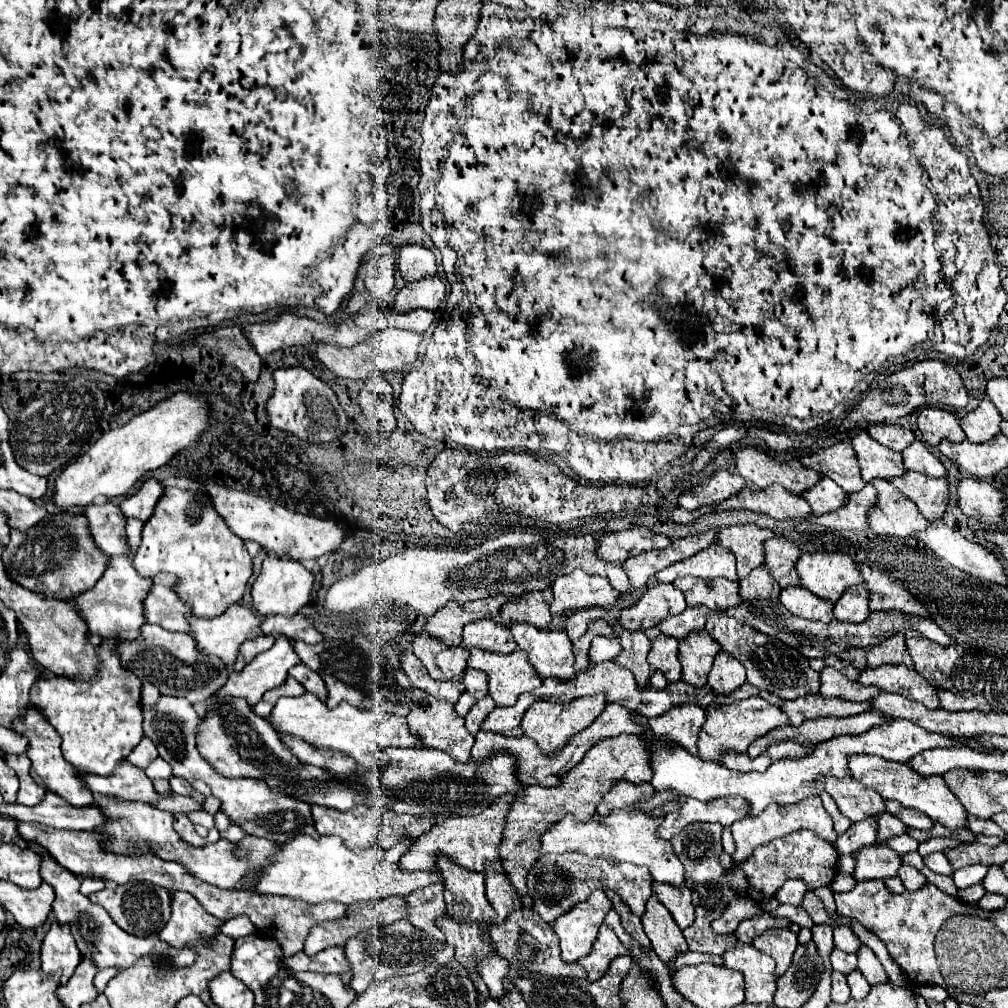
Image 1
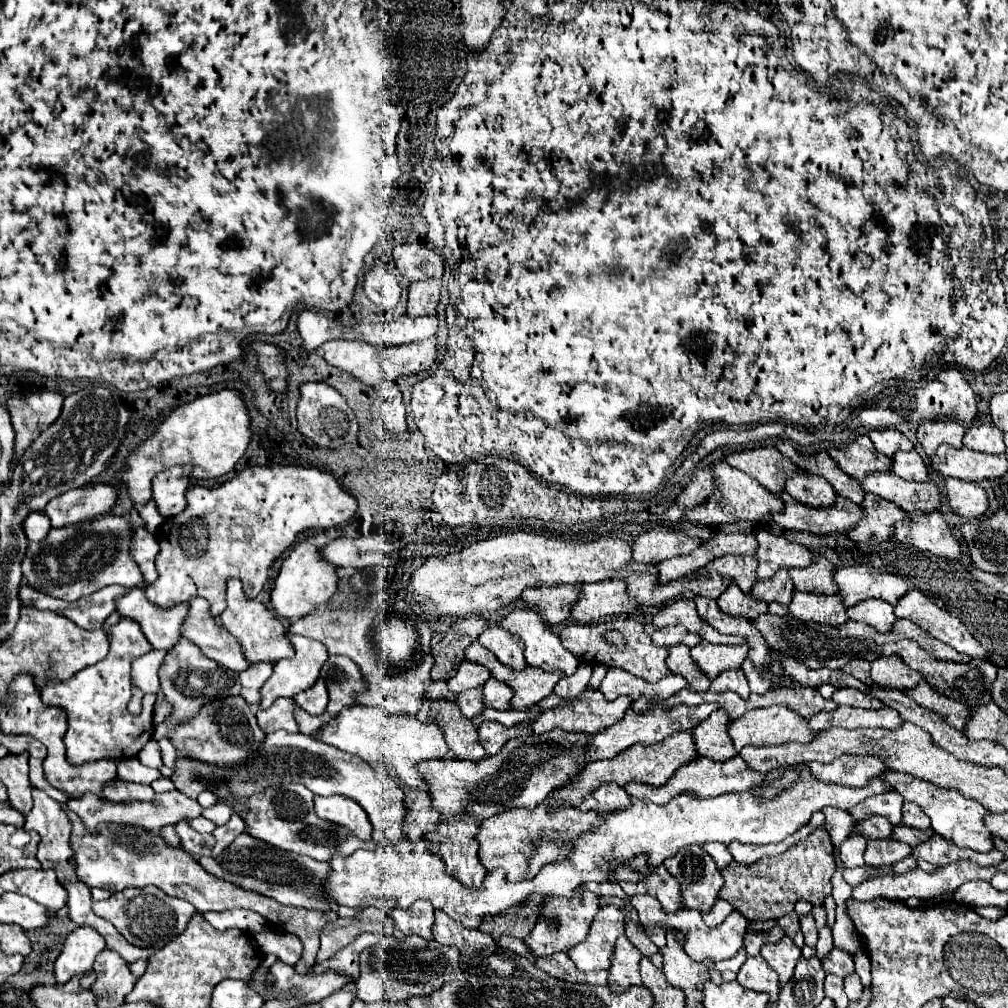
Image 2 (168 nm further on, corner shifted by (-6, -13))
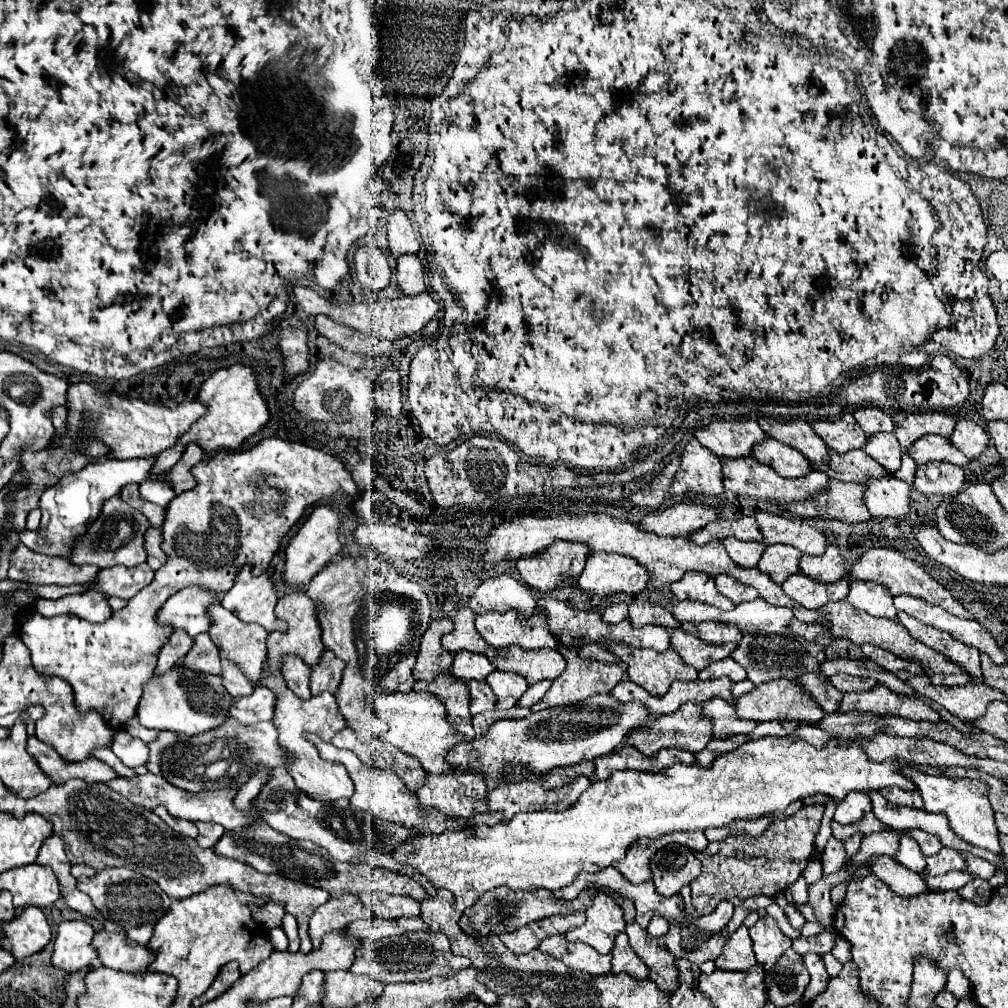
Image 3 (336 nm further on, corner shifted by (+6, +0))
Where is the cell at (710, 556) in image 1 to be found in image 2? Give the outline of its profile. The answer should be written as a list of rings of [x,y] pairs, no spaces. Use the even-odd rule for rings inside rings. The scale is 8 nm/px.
[[[724,555],[724,557],[718,557],[716,561],[710,561],[706,569],[714,569],[722,575],[732,577],[732,581],[748,593],[756,583],[758,559],[752,555]]]

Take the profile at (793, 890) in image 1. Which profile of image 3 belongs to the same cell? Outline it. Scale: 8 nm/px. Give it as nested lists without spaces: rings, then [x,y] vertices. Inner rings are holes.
[[[800,876],[800,880],[796,880],[796,884],[792,884],[792,888],[788,888],[788,890],[790,890],[794,902],[802,904],[802,902],[808,900],[808,892],[806,892],[808,888],[806,888],[806,882],[804,882],[804,876]]]

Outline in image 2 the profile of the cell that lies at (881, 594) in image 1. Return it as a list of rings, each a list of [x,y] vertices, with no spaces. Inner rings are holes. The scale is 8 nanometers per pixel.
[[[920,591],[906,593],[904,599],[898,601],[894,613],[896,617],[914,621],[924,631],[928,631],[932,637],[936,637],[942,643],[948,643],[960,653],[966,653],[978,659],[990,659],[990,653],[974,639],[974,635],[956,615],[936,607]]]

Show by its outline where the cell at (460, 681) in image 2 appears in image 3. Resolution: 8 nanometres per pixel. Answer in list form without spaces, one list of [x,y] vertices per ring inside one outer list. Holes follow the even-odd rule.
[[[456,652],[450,674],[460,680],[484,680],[490,672],[494,672],[494,664],[484,654],[474,652]]]

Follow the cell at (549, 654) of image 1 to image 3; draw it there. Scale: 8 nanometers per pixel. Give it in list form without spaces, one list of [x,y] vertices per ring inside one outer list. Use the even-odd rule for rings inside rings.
[[[496,576],[496,578],[486,578],[476,592],[470,596],[468,606],[472,608],[474,614],[484,614],[488,610],[498,610],[498,612],[508,612],[516,610],[518,620],[526,624],[536,612],[536,602],[532,598],[532,592],[512,576]]]

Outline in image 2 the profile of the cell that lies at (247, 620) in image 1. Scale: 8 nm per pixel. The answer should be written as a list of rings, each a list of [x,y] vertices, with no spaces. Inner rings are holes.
[[[240,579],[228,581],[228,607],[220,615],[220,621],[232,635],[238,637],[238,641],[244,645],[244,653],[250,661],[274,663],[282,657],[292,657],[292,653],[294,653],[294,647],[286,637],[286,627],[282,625],[282,621],[264,603],[246,597]]]

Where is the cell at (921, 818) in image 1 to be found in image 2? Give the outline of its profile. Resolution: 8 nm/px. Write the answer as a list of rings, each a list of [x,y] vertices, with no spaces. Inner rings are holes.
[[[904,801],[904,823],[916,829],[930,829],[928,815],[920,809],[920,805],[912,801]]]

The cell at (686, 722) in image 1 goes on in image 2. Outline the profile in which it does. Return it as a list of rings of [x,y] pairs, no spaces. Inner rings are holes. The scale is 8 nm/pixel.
[[[718,709],[706,721],[702,721],[702,725],[692,731],[698,753],[704,757],[712,757],[714,761],[726,761],[730,757],[736,757],[738,751],[728,737],[730,723],[732,717],[724,709]]]

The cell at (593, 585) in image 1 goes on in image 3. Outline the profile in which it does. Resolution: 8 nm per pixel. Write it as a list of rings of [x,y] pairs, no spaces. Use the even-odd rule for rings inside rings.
[[[592,552],[576,588],[590,598],[606,600],[614,594],[638,594],[644,590],[646,582],[648,574],[634,558]]]

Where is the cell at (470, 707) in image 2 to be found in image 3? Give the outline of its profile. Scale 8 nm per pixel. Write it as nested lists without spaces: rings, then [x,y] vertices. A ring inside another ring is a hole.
[[[468,680],[466,682],[468,692],[470,692],[470,712],[472,714],[480,714],[486,710],[492,710],[496,704],[496,696],[492,692],[492,688],[482,680]]]

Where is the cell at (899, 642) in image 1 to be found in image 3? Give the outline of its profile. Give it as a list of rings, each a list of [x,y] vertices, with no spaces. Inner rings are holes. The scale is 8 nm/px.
[[[870,644],[862,646],[862,654],[864,654],[864,658],[880,664],[884,670],[896,674],[900,680],[908,680],[914,674],[922,674],[924,672],[916,662],[904,660],[904,658],[900,658],[900,656],[888,652],[888,650],[882,650],[882,648],[876,648],[876,646],[870,646]]]

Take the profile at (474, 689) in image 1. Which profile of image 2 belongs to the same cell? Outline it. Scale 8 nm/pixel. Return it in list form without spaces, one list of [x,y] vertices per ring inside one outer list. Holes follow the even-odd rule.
[[[490,679],[486,681],[486,685],[482,687],[484,691],[484,705],[486,707],[492,707],[492,709],[498,709],[498,711],[506,711],[506,709],[512,709],[512,689],[498,681],[498,679]]]

